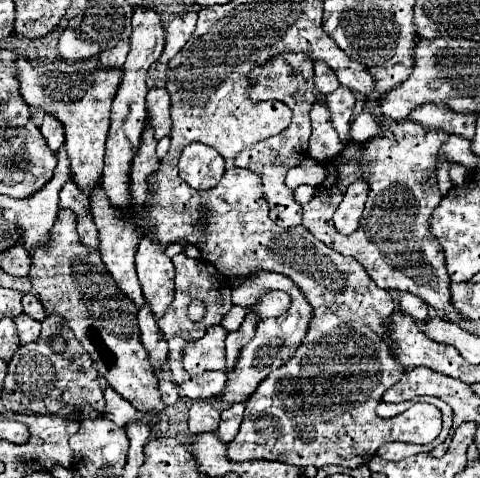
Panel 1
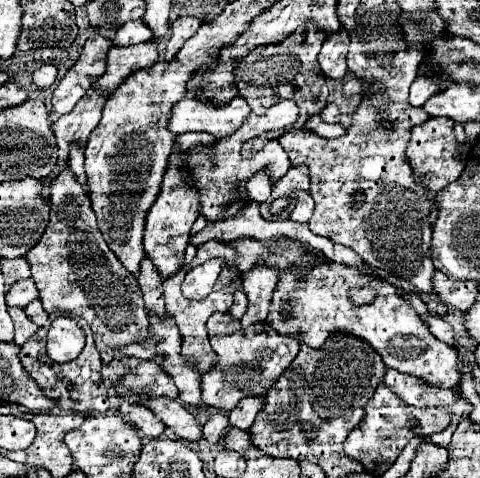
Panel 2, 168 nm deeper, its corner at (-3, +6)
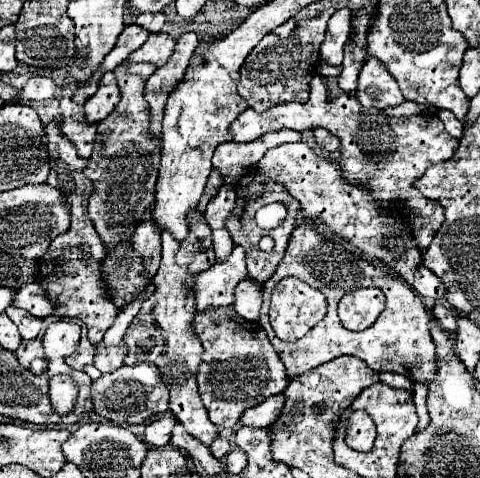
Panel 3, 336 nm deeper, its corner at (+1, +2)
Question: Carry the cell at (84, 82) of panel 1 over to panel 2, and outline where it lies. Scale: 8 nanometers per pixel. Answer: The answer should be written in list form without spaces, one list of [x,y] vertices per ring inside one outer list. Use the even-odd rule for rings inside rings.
[[[143,42],[129,48],[113,46],[107,52],[105,74],[99,76],[91,84],[91,88],[111,96],[111,92],[115,92],[115,88],[119,88],[119,84],[123,84],[133,72],[145,66],[153,66],[157,62],[157,56],[159,56],[159,50],[155,42]]]

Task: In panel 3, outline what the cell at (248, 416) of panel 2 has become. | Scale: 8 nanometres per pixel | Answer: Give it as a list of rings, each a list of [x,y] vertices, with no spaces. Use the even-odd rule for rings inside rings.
[[[277,394],[277,396],[271,396],[267,398],[263,404],[259,404],[257,408],[251,408],[249,412],[245,412],[241,416],[241,424],[247,424],[247,426],[255,426],[255,428],[265,428],[265,426],[271,426],[279,416],[281,416],[281,408],[283,408],[283,394]]]

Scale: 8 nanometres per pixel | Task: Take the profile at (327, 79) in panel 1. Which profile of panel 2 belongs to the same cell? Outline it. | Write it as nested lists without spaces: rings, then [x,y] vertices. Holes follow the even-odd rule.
[[[343,28],[339,34],[333,34],[325,40],[325,44],[319,52],[319,64],[321,64],[321,70],[327,78],[333,78],[333,80],[345,78],[345,74],[347,74],[347,64],[345,64],[347,50],[349,50],[349,36],[345,34]]]

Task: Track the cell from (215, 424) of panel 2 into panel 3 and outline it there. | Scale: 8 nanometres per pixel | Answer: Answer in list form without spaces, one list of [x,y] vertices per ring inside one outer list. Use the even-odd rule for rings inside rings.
[[[217,438],[213,444],[211,444],[211,454],[217,458],[217,460],[223,460],[227,454],[229,454],[229,450],[231,450],[231,444],[225,440],[225,438]]]

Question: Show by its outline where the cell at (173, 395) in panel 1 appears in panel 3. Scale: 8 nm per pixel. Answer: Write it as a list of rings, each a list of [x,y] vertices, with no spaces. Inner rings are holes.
[[[133,364],[121,366],[111,374],[101,374],[91,386],[93,412],[113,424],[145,424],[153,416],[161,416],[169,408],[169,390],[161,380],[155,364]]]

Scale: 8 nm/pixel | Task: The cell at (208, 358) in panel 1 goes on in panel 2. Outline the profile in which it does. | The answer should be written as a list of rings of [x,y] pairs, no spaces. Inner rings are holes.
[[[229,312],[213,314],[207,320],[209,330],[209,342],[217,352],[217,366],[213,368],[213,378],[203,380],[211,384],[203,384],[203,402],[207,406],[219,408],[219,410],[233,410],[241,398],[247,396],[263,396],[271,384],[283,374],[283,370],[293,362],[295,354],[299,352],[295,348],[295,336],[283,336],[277,334],[267,322],[261,322],[257,326],[239,328],[239,320],[235,320]]]

